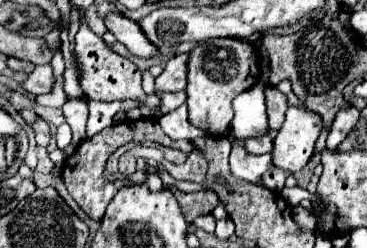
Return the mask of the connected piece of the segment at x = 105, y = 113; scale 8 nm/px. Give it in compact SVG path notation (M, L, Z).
M87 99L89 105L89 119L87 119L87 139L91 139L95 133L99 133L101 129L109 127L113 123L113 117L123 111L131 111L135 107L139 107L141 117L149 117L149 109L137 101L137 99L127 99L127 101L111 101L111 103L103 103L103 101L93 101Z

